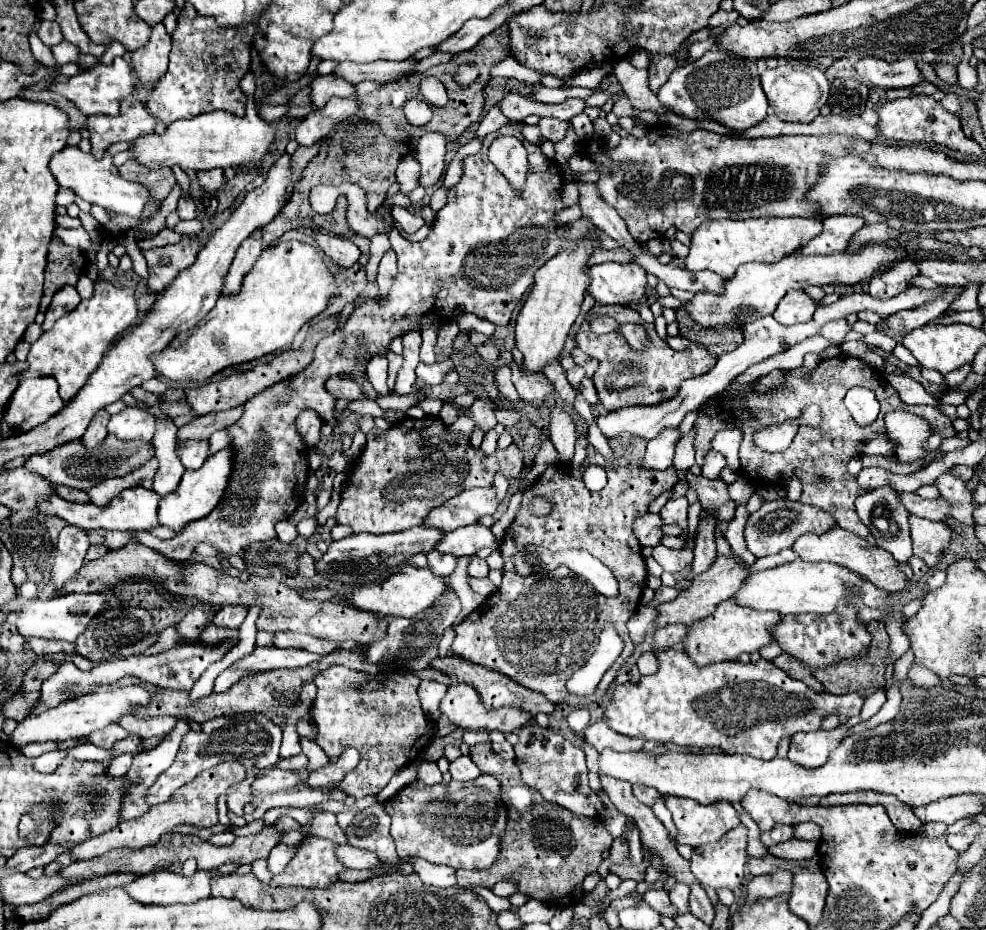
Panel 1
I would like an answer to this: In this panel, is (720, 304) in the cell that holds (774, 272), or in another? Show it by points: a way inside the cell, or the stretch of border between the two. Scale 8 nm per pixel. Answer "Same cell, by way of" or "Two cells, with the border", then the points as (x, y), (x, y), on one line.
Same cell, by way of (735, 297)

